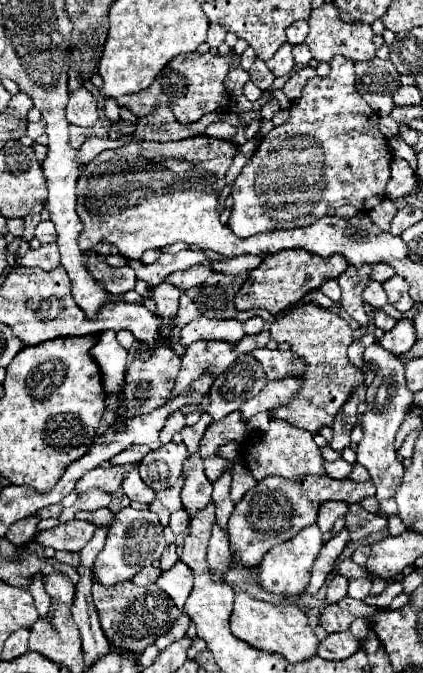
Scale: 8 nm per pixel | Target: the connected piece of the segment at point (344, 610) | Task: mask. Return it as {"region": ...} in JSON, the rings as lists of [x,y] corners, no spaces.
{"region":[[[350,596],[342,598],[340,602],[328,604],[322,614],[320,614],[320,626],[332,634],[332,632],[342,632],[348,630],[350,624],[356,618],[370,618],[374,614],[378,614],[380,606],[370,606],[364,600],[354,600]]]}

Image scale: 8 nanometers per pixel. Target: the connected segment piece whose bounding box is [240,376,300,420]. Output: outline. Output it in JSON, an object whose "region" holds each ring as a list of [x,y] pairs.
{"region":[[[284,376],[282,380],[268,380],[268,384],[264,386],[264,390],[258,396],[254,396],[242,404],[244,408],[240,408],[240,414],[244,412],[242,418],[248,420],[250,416],[254,416],[258,412],[268,412],[274,406],[282,406],[296,396],[298,388],[300,388],[300,384],[298,384],[296,376]]]}

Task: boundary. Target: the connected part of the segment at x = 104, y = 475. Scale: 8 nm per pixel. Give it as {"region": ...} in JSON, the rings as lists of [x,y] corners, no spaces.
{"region":[[[124,464],[124,466],[118,466],[118,470],[116,468],[94,468],[76,484],[76,492],[86,492],[88,488],[106,488],[108,492],[114,492],[122,484],[126,476],[126,468],[134,468],[134,466]]]}

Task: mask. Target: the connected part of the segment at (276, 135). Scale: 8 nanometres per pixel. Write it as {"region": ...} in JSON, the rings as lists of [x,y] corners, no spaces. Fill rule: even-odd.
{"region":[[[334,56],[330,66],[330,76],[308,80],[304,96],[292,102],[290,118],[272,128],[262,140],[288,142],[290,146],[284,144],[278,146],[278,150],[260,146],[242,174],[234,180],[234,206],[228,228],[238,238],[310,226],[326,216],[330,208],[340,208],[344,204],[352,204],[360,212],[366,212],[384,198],[392,154],[386,138],[378,130],[378,116],[366,100],[356,94],[354,62],[344,56]]]}

